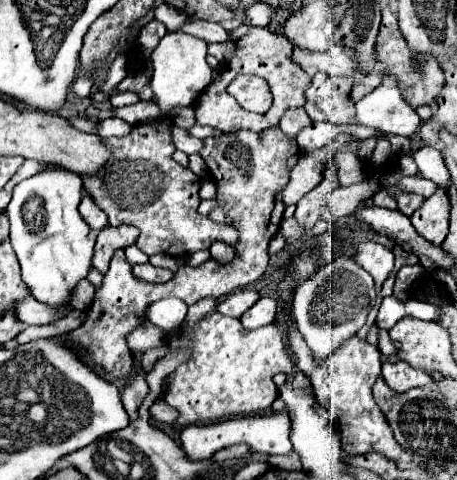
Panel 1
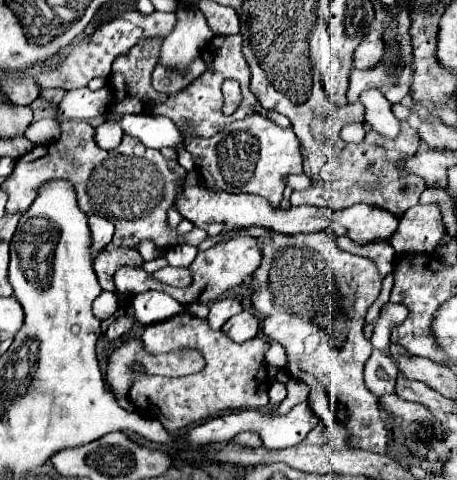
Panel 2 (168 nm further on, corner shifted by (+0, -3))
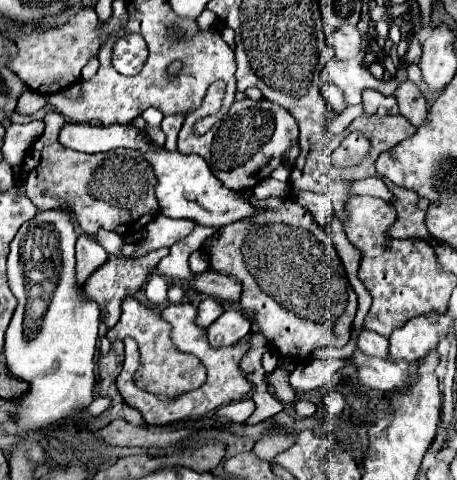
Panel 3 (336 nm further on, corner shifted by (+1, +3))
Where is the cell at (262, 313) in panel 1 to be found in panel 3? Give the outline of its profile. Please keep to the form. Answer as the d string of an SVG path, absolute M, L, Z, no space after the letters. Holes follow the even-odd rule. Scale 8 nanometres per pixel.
M229 308L207 328L207 340L213 348L221 348L237 344L249 332L251 332L251 322L239 310Z

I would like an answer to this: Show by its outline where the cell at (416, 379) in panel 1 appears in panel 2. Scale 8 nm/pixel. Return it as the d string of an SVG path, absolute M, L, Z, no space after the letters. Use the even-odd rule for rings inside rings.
M374 350L374 354L370 356L370 360L366 362L366 368L364 368L366 386L376 396L394 394L394 382L396 382L398 372L400 370L394 366L394 358L388 358L388 354Z

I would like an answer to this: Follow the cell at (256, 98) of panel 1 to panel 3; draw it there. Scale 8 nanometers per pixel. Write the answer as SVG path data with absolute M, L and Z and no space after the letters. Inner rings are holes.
M221 80L213 82L207 88L207 94L205 94L201 106L195 112L187 114L183 128L179 132L179 138L177 138L177 148L181 152L201 154L207 160L207 164L211 166L217 180L221 180L221 184L225 184L225 188L251 190L261 180L269 178L271 172L283 162L283 154L299 138L299 126L297 126L295 118L283 106L269 102L267 98L263 98L261 102L245 98L245 100L235 100L231 110L227 112L225 120L213 124L213 128L207 134L195 136L193 134L195 120L199 120L207 114L215 114L221 106L223 92L225 92L225 82L221 82Z

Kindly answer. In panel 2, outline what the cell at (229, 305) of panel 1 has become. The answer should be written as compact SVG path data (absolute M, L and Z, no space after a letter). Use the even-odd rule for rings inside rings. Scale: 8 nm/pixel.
M222 298L222 300L216 300L212 306L210 306L210 314L208 314L208 322L214 330L218 330L224 322L228 322L234 314L242 312L244 310L244 304L240 300L234 300L234 298Z

